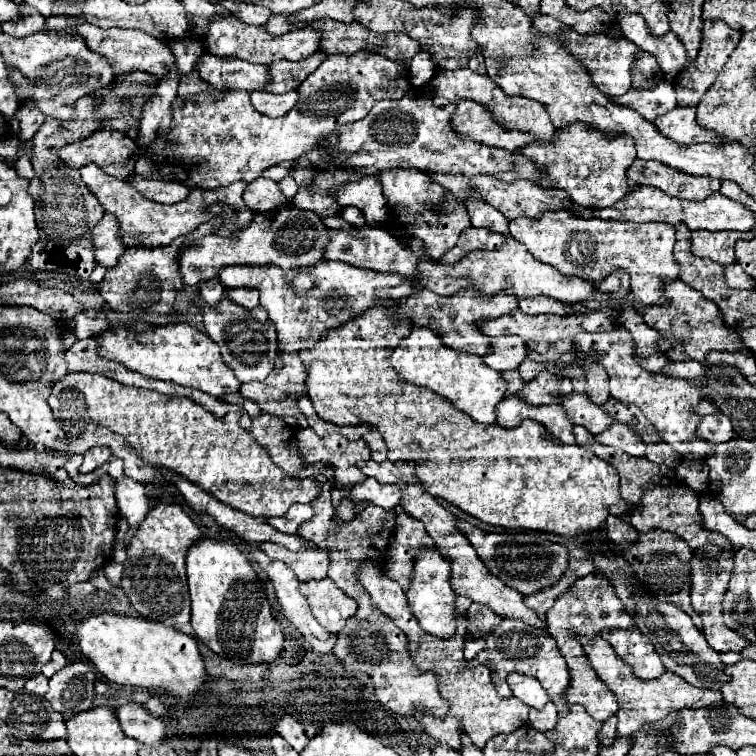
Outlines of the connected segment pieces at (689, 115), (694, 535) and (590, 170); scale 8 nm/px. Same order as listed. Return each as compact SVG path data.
M676 106L674 110L666 112L664 116L658 116L652 124L662 136L666 136L666 138L670 138L678 144L708 142L708 144L718 144L720 146L722 144L720 138L716 134L712 134L712 130L704 130L704 128L696 126L694 116L696 116L694 108Z
M670 482L666 486L656 486L652 490L646 490L644 496L642 496L642 502L640 502L640 510L636 510L632 516L630 516L630 522L632 526L638 530L638 532L650 532L650 530L668 530L668 532L674 532L676 536L680 536L694 552L696 550L702 550L704 546L708 544L716 544L720 550L734 550L734 546L720 534L716 532L710 532L704 528L704 522L700 522L700 510L698 510L698 494L684 486L684 482Z
M568 126L568 130L558 132L552 142L542 142L542 144L532 142L532 144L520 146L518 152L524 154L526 158L530 158L542 170L542 176L548 174L548 178L552 180L552 188L564 190L580 206L606 208L606 206L612 206L614 202L618 202L620 198L624 198L624 194L628 194L628 190L632 190L632 186L626 178L628 166L636 160L636 150L634 150L630 138L604 138L604 134L600 134L600 132L592 134L592 130L584 130L584 126Z

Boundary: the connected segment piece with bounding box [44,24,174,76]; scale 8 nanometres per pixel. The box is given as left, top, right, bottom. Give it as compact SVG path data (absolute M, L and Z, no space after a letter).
M80 24L80 26L68 26L64 30L52 30L52 28L44 28L44 32L56 32L60 36L80 36L86 42L86 48L90 52L96 52L104 58L108 58L114 76L124 76L132 70L140 70L140 72L148 72L154 76L162 76L162 70L168 72L172 66L172 52L168 50L168 44L164 40L152 38L150 34L144 34L142 30L126 30L126 28L98 28L94 24Z

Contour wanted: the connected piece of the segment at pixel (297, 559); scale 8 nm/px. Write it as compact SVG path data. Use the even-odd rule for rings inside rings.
M268 542L266 544L260 544L260 548L270 558L277 558L285 562L300 582L305 582L310 579L320 580L324 576L327 576L330 560L326 554L316 554L316 552L311 550L302 553L293 552L284 546L268 544Z

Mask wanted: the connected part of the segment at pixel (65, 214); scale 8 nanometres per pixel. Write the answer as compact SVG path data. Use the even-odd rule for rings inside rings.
M84 96L76 102L76 116L78 116L76 122L60 122L60 120L46 118L44 128L40 128L36 132L36 138L32 140L32 166L36 172L36 178L30 182L30 194L36 202L36 222L38 222L38 228L46 228L46 230L40 230L42 238L70 238L72 240L68 248L76 246L76 258L72 260L76 260L78 280L88 280L96 266L92 258L92 248L86 242L86 238L90 238L92 226L96 226L96 222L104 216L104 210L100 210L100 202L96 202L96 198L88 194L88 188L84 186L84 182L80 182L80 172L68 170L68 166L60 162L58 152L64 146L96 132L98 128L96 124L100 124L100 120L94 116L94 106L96 106L94 102L102 102L102 98Z

